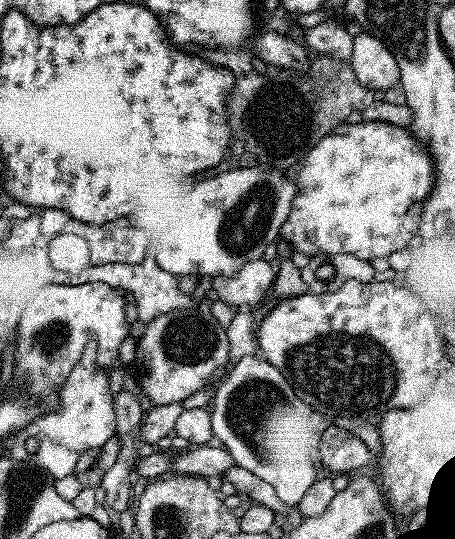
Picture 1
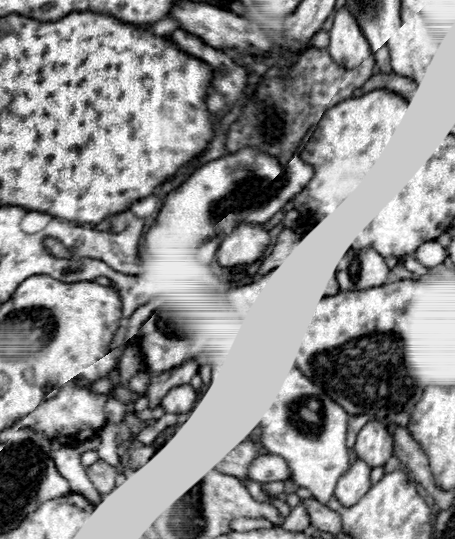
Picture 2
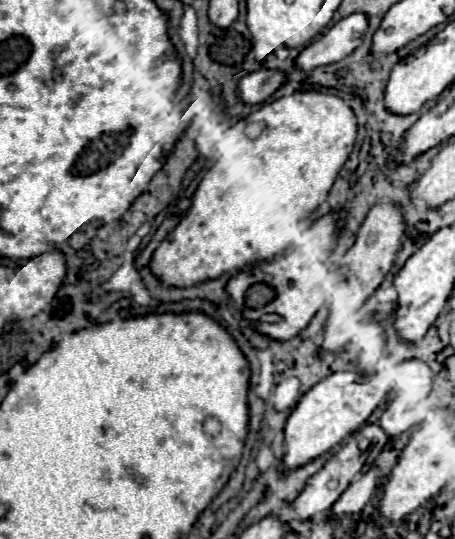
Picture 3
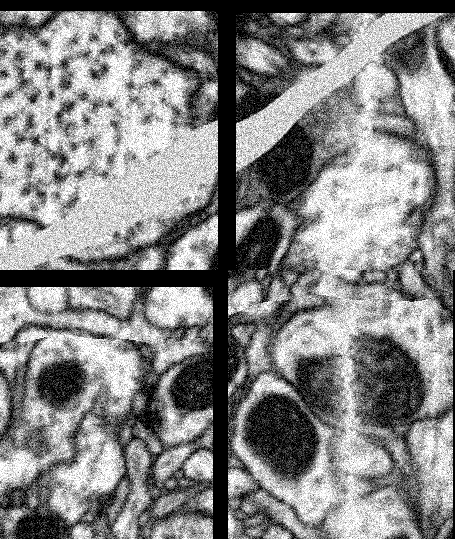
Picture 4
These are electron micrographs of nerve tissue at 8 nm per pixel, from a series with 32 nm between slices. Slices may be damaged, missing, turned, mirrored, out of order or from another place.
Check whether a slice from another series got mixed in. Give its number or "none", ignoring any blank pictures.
3

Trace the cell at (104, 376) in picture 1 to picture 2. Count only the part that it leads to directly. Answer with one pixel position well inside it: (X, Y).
(76, 415)

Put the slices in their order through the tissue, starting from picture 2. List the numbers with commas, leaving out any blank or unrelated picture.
2, 4, 1

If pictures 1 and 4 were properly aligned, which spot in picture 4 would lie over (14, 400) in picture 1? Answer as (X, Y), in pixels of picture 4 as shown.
(25, 448)

